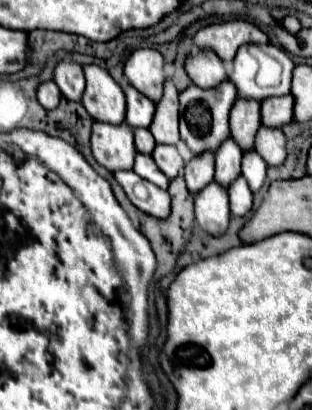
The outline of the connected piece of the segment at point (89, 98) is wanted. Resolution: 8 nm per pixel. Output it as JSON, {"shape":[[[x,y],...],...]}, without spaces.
{"shape":[[[86,65],[86,91],[82,97],[82,105],[92,115],[94,121],[120,125],[126,119],[126,95],[122,87],[112,79],[112,75],[98,67]]]}

